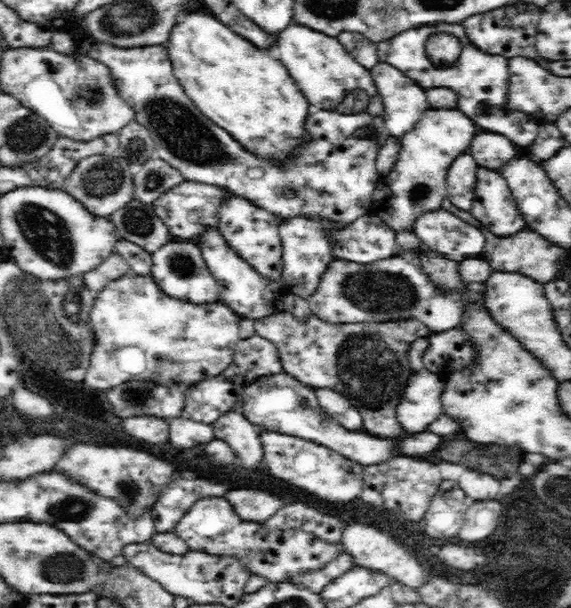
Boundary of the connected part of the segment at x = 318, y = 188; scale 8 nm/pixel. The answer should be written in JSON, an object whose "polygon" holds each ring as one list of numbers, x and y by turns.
{"polygon":[[81,28,72,29,71,37,75,53,103,61,111,69,117,91,135,109,134,121,148,130,157,158,176,168,185,179,225,187,281,220,305,216,322,218,332,227,345,227,375,209,372,196,381,178,376,168,377,144,375,140,355,138,353,134,357,128,371,124,369,113,311,112,306,117,309,120,305,120,311,140,279,168,248,152,231,133,198,110,174,75,167,46,115,47]]}

